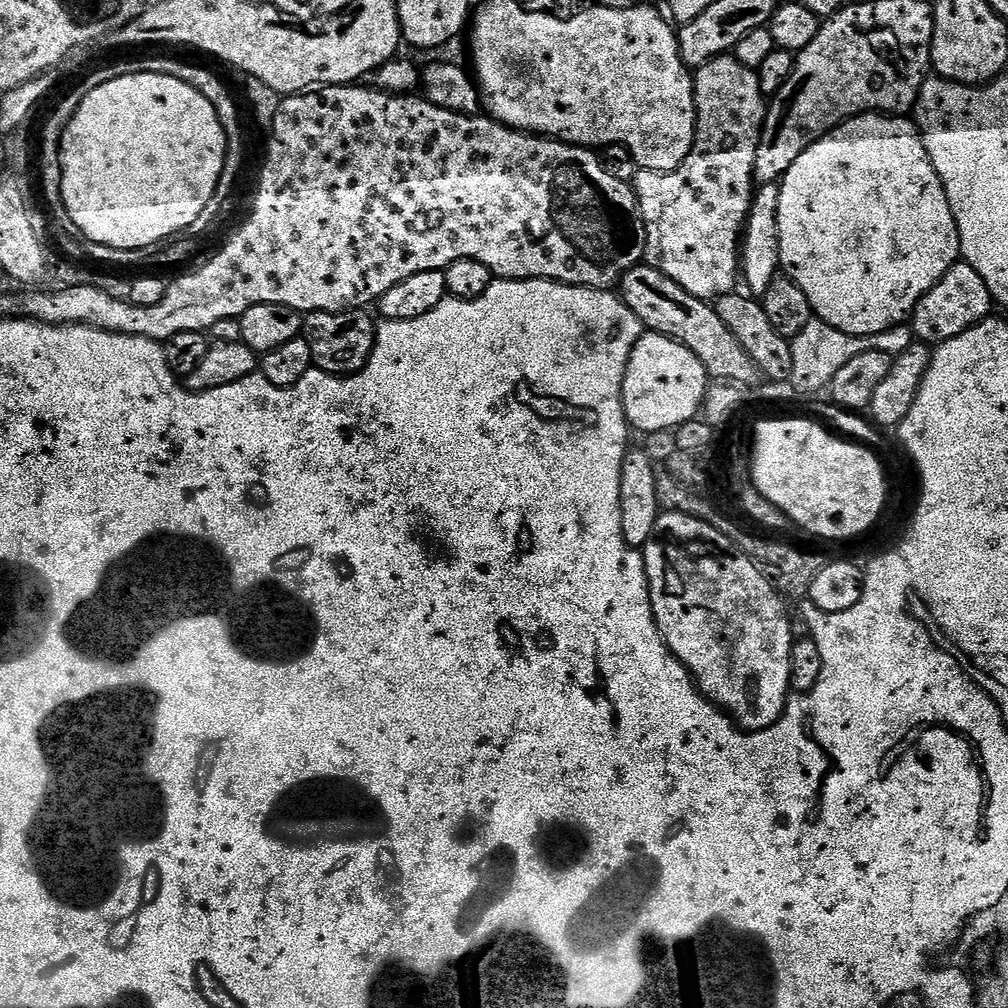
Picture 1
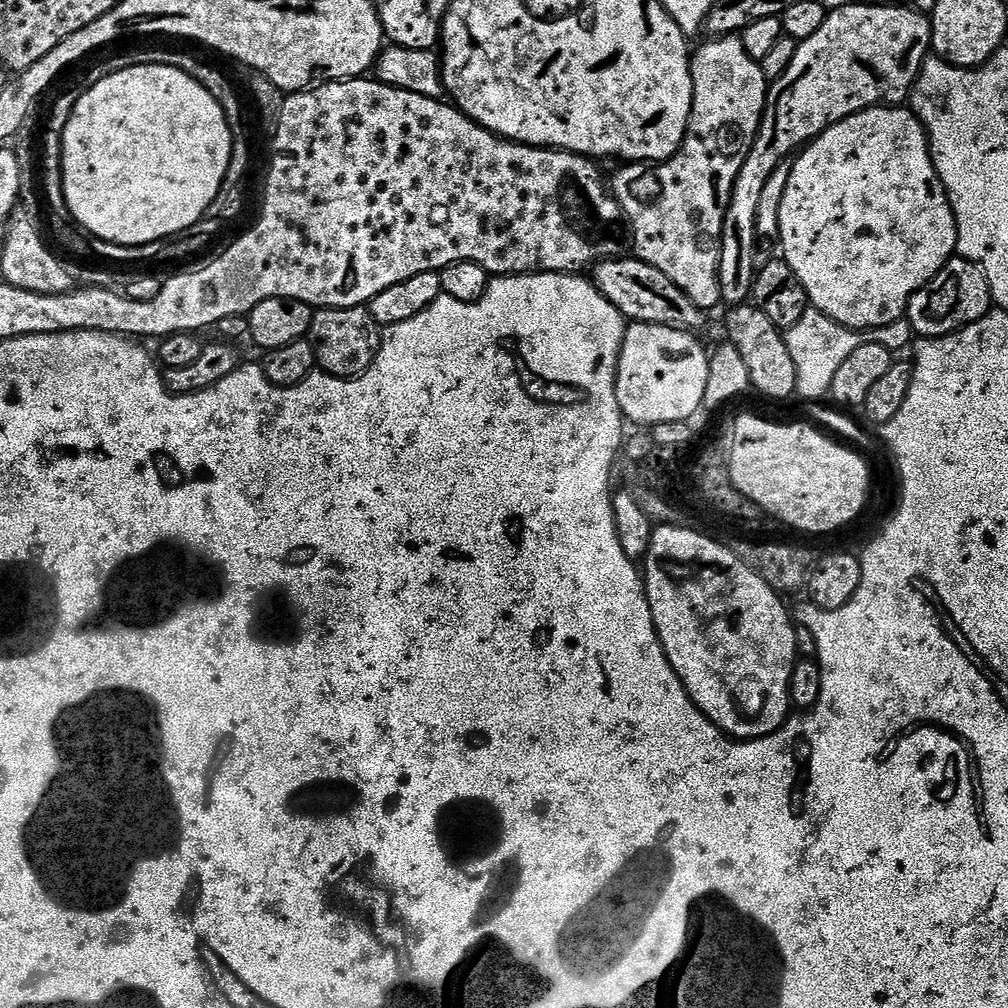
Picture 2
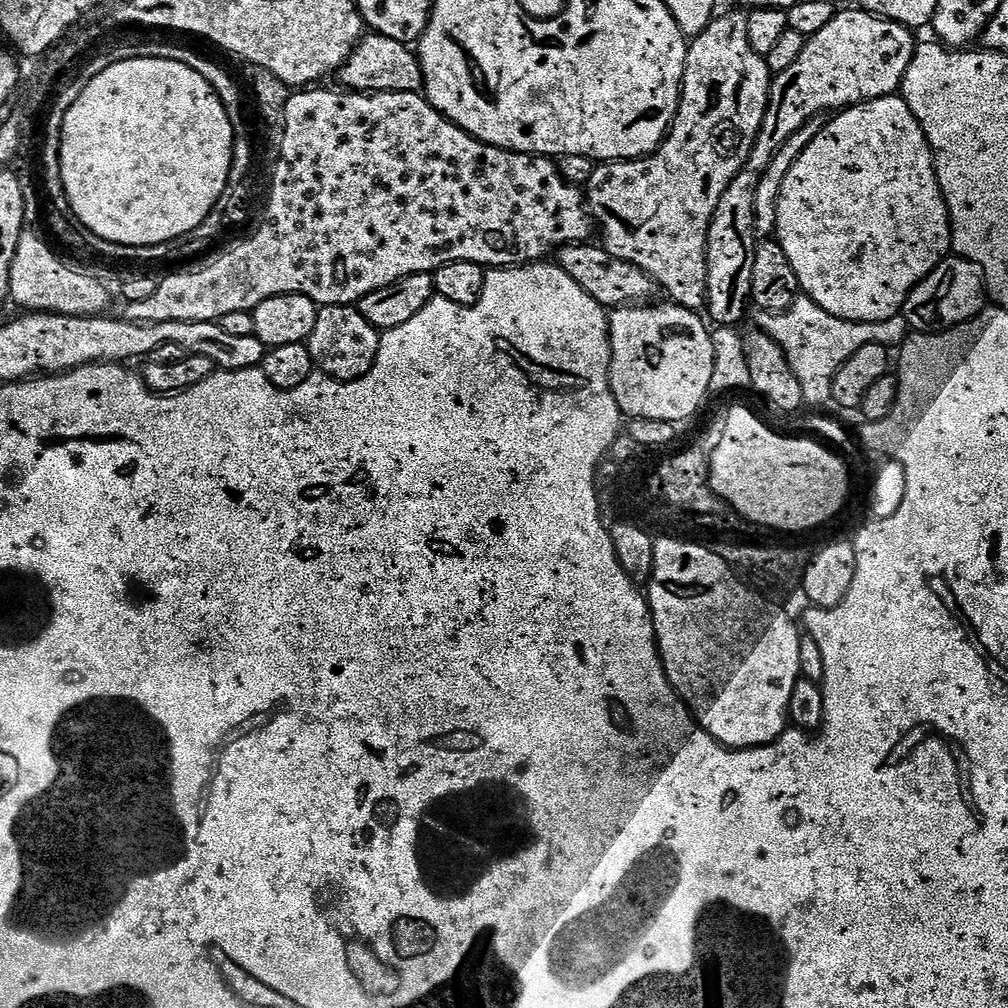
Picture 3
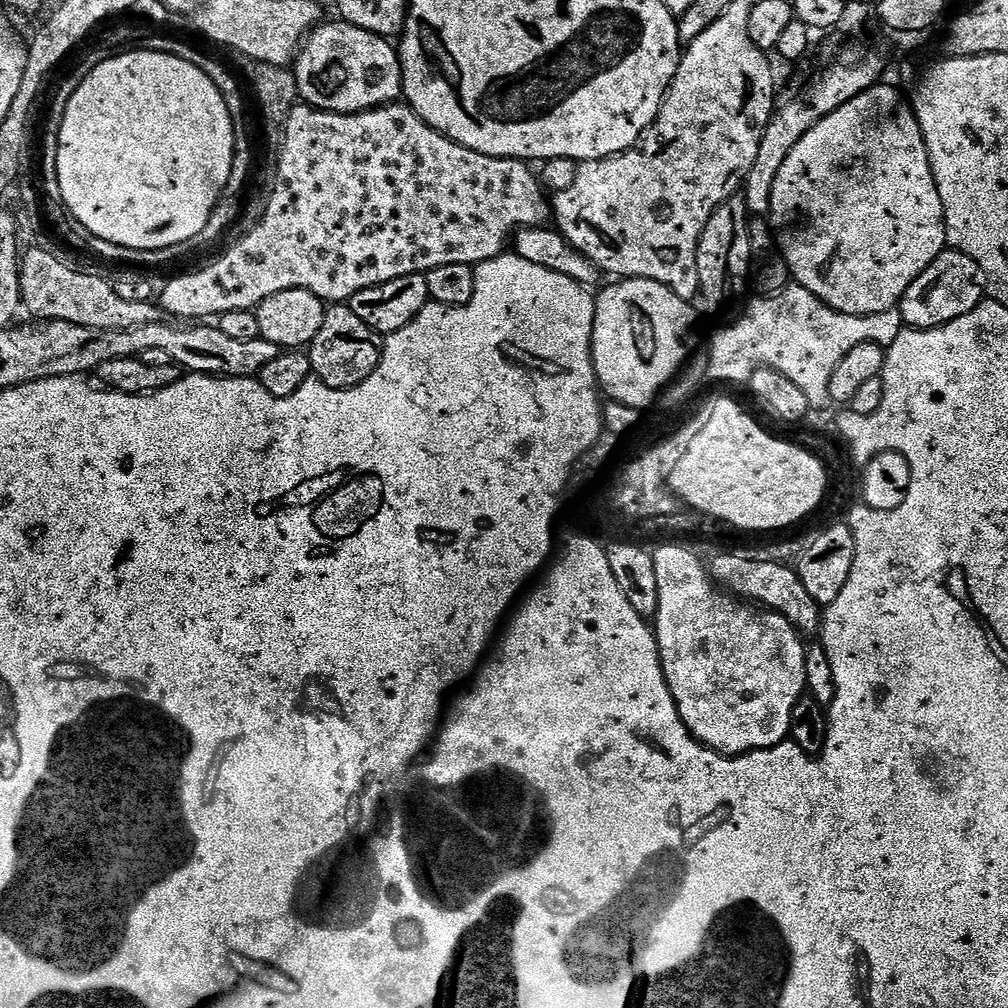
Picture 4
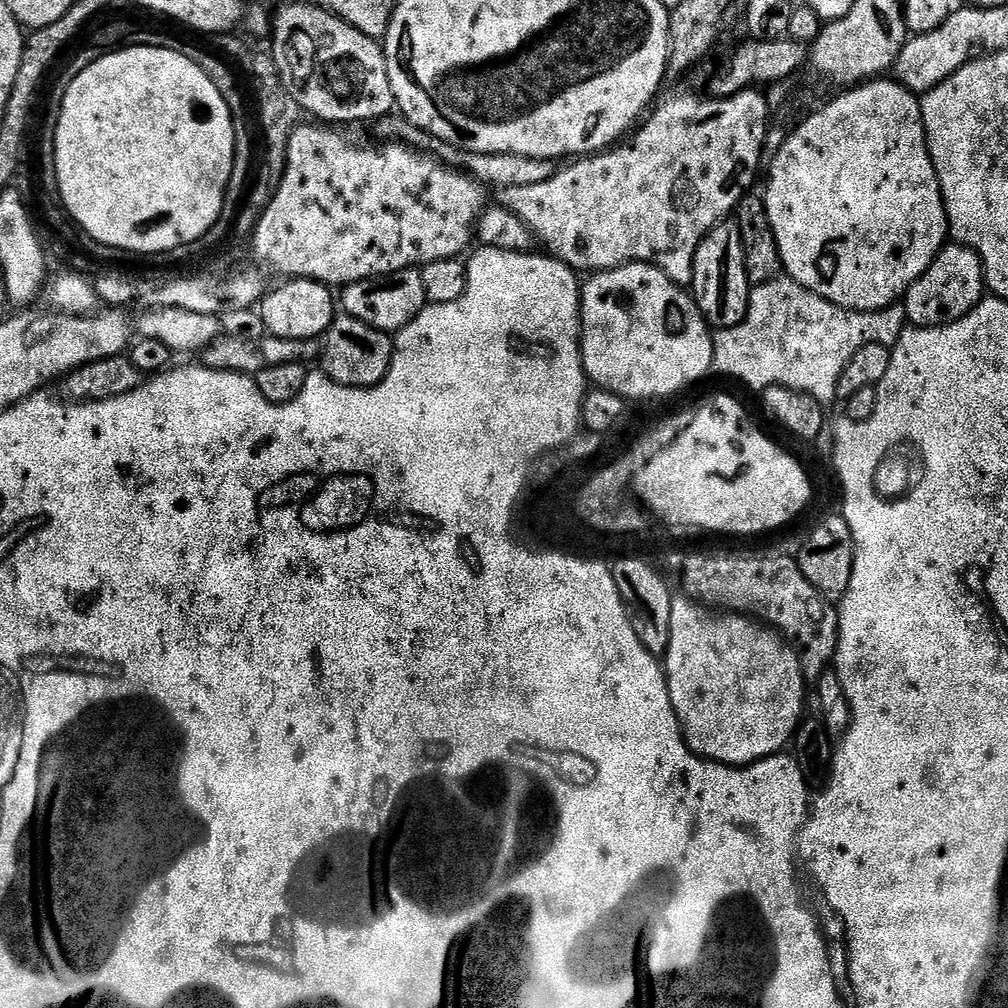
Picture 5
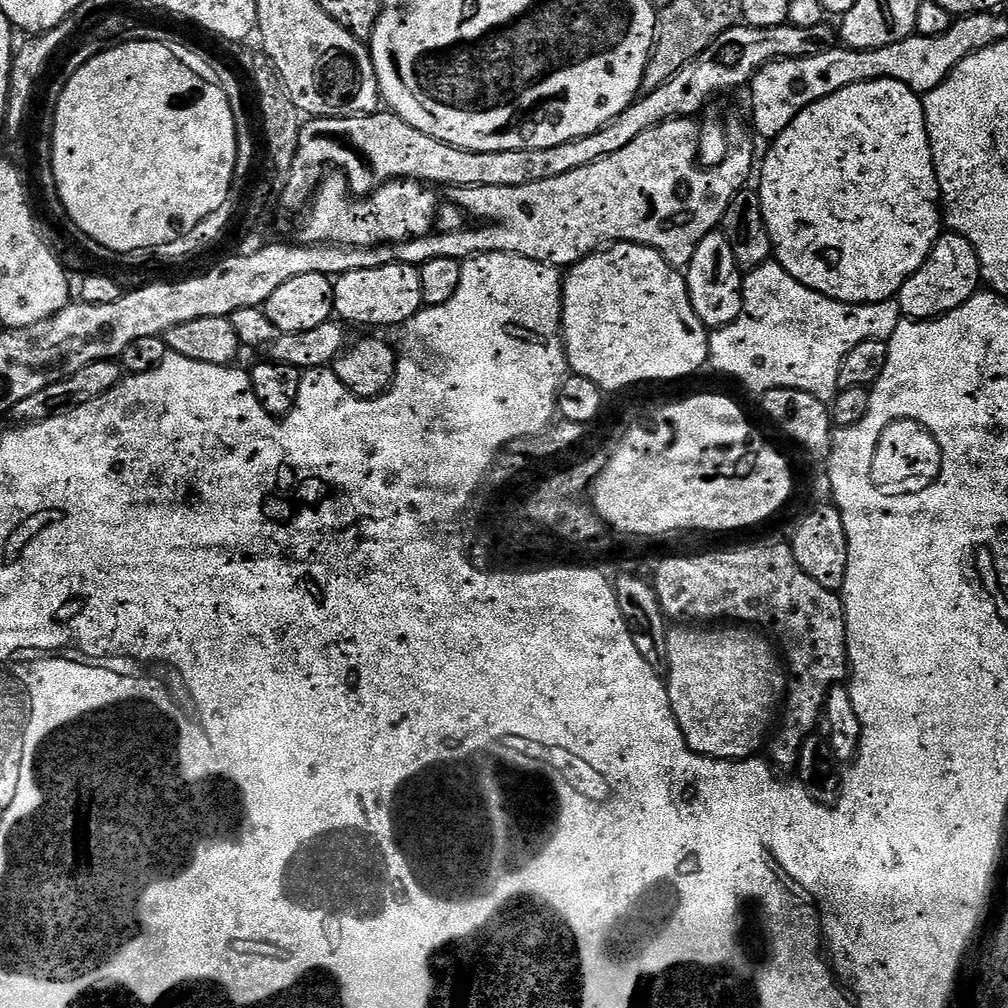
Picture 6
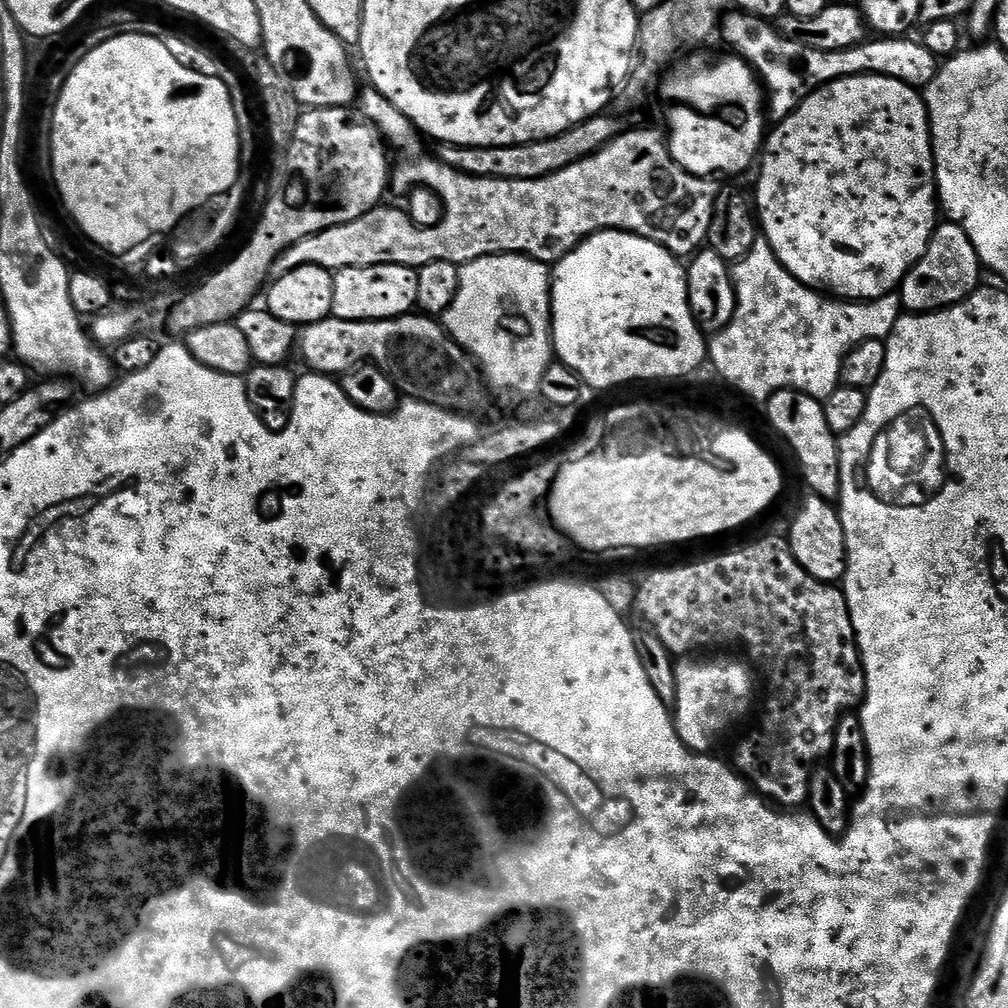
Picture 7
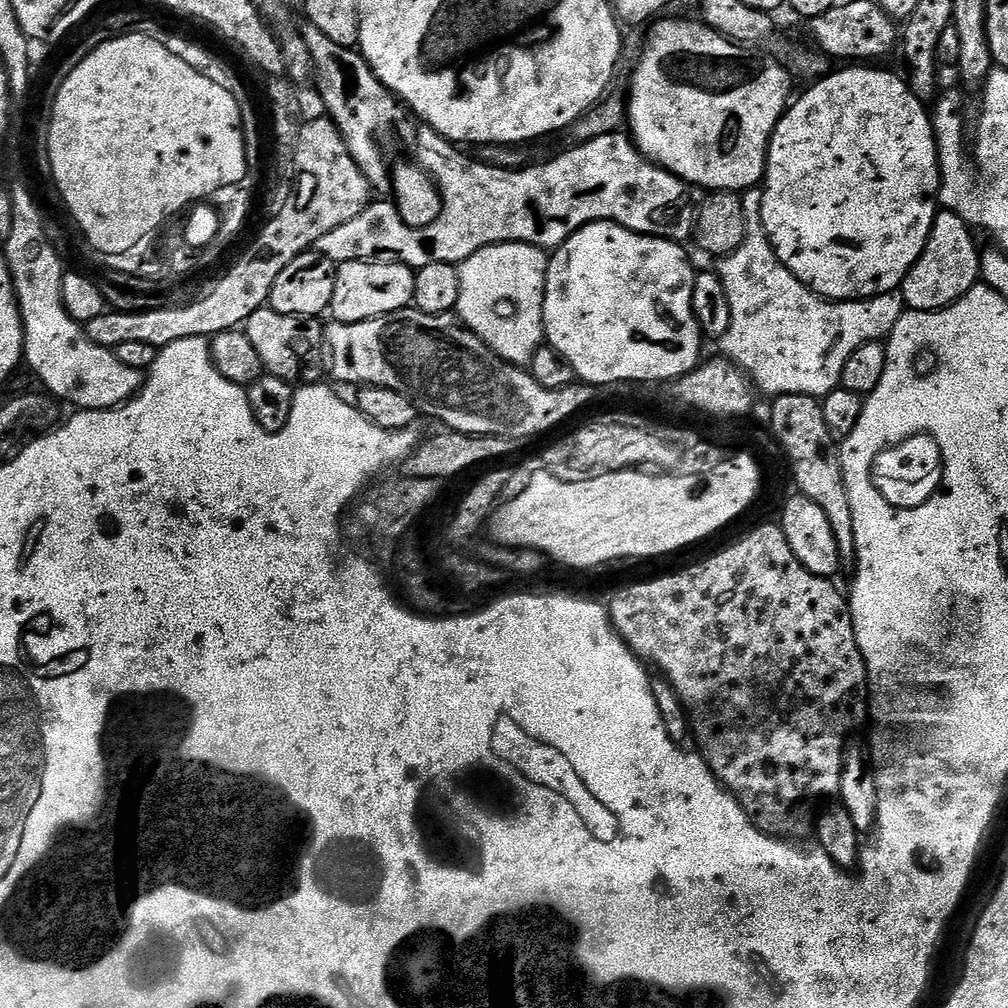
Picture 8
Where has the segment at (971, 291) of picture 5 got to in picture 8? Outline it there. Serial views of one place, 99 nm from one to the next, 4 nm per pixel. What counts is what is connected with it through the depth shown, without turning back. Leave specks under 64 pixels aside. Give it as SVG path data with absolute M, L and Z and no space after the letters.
M947 210L937 211L934 226L930 230L930 238L914 266L906 274L902 291L905 305L913 312L937 312L939 308L948 308L955 300L962 297L972 289L980 280L980 254L981 249L976 248L973 229L956 212Z

